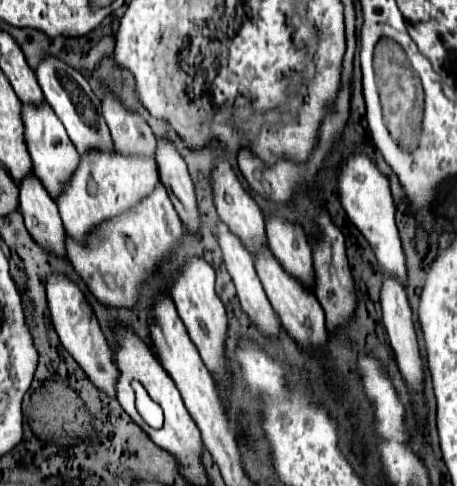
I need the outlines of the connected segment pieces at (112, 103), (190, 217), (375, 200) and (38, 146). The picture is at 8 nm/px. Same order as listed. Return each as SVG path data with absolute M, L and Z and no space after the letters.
M111 94L103 100L103 116L121 154L143 154L155 162L155 138L145 120L129 112Z
M167 140L157 142L157 162L159 162L159 178L167 188L167 194L189 234L201 232L201 214L195 200L195 188L191 176L187 172L187 164L175 150L175 146Z
M353 154L341 168L339 194L349 220L359 228L359 232L371 244L371 250L375 252L381 270L387 270L387 274L395 274L395 278L399 278L399 282L403 282L403 286L407 288L405 252L401 246L399 230L395 226L395 206L387 178L377 170L377 166L365 154Z
M23 104L23 124L25 124L25 140L27 148L35 166L35 176L43 182L45 190L55 196L59 190L63 190L63 182L67 182L67 174L79 166L79 154L73 146L73 142L67 138L67 132L63 130L59 118L53 114L51 106L29 106Z

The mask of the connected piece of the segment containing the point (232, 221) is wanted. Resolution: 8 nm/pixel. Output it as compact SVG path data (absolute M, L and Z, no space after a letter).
M217 160L217 168L213 172L213 196L215 196L215 206L219 212L219 218L227 224L227 228L247 246L249 254L255 256L255 246L267 246L267 234L265 234L265 220L255 204L255 200L243 190L241 182L237 180L233 168L225 160Z

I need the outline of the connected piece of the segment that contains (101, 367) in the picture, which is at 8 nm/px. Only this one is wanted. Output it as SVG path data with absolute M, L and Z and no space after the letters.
M51 274L47 280L47 300L49 300L49 310L53 318L53 326L61 338L61 344L65 350L75 358L75 362L83 368L87 378L107 396L115 398L115 362L111 362L111 348L99 328L99 322L85 300L83 292L63 276Z

